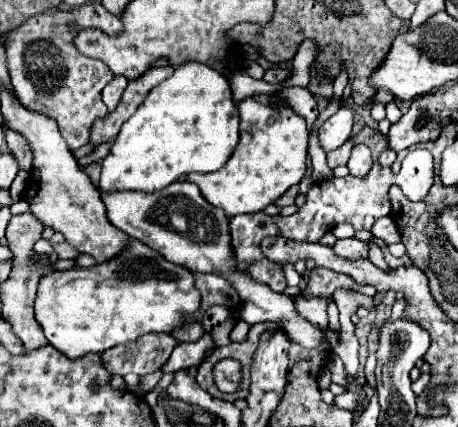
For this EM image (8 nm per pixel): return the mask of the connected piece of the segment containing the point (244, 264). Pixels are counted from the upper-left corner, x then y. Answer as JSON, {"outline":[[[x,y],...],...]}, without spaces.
{"outline":[[[376,162],[372,166],[372,170],[368,172],[368,176],[362,180],[354,178],[354,176],[346,176],[346,178],[332,178],[332,180],[316,182],[306,196],[306,204],[302,208],[298,208],[292,216],[280,216],[280,214],[268,216],[264,212],[232,216],[230,232],[232,232],[232,242],[236,246],[238,266],[242,270],[248,270],[248,274],[252,278],[256,278],[258,282],[264,282],[272,290],[282,292],[286,288],[286,278],[282,274],[282,266],[270,262],[260,252],[260,240],[264,236],[286,236],[292,240],[318,242],[320,236],[324,236],[326,232],[330,232],[334,226],[338,226],[342,222],[352,224],[356,230],[372,230],[372,226],[378,218],[390,214],[388,190],[392,184],[396,184],[396,176],[392,174],[392,170],[384,168]]]}

